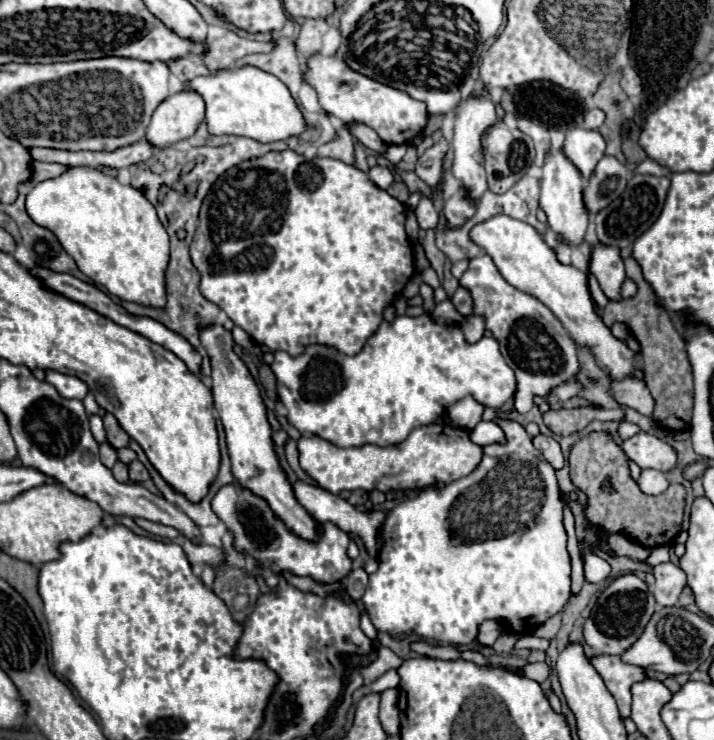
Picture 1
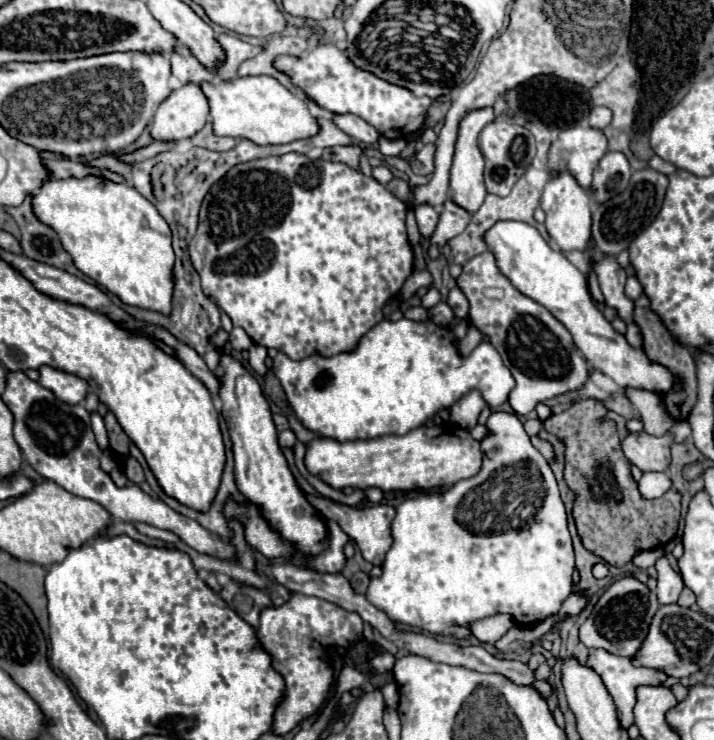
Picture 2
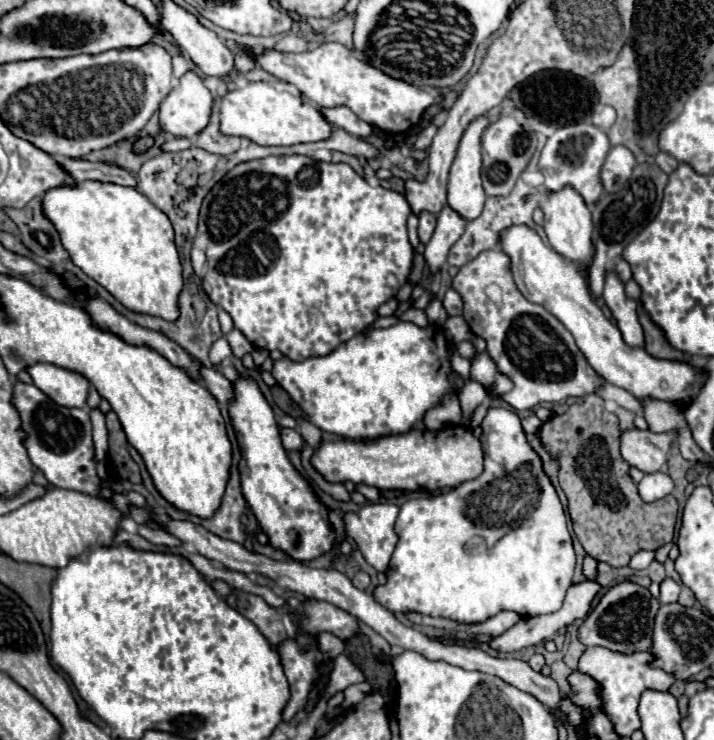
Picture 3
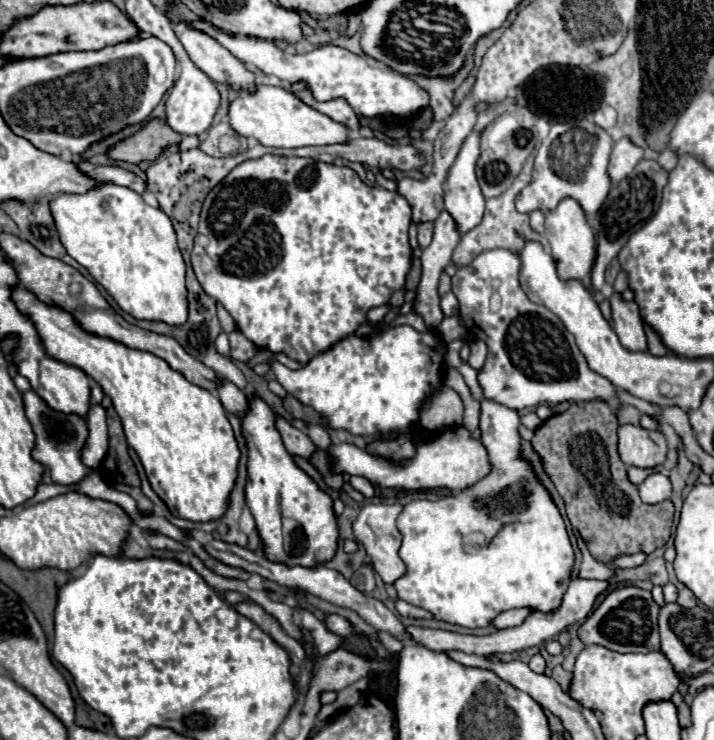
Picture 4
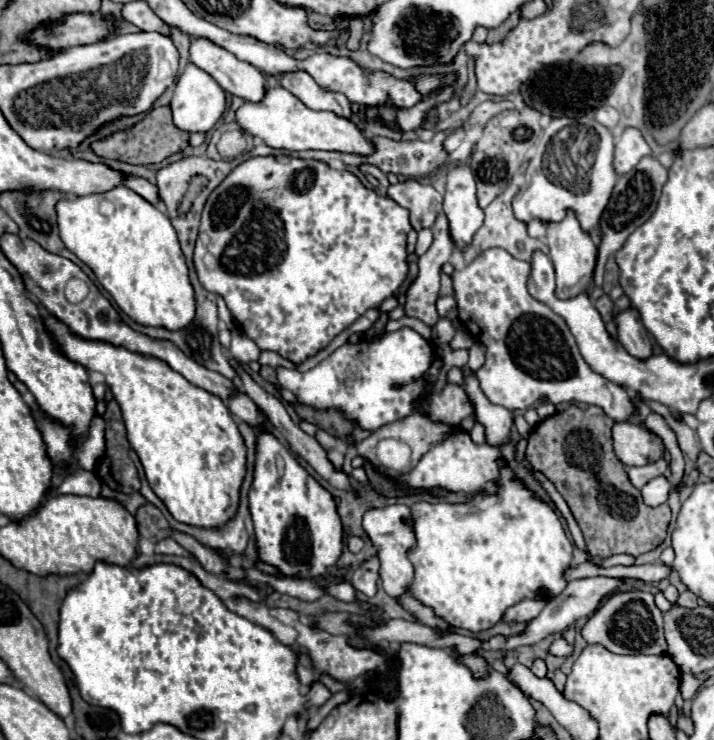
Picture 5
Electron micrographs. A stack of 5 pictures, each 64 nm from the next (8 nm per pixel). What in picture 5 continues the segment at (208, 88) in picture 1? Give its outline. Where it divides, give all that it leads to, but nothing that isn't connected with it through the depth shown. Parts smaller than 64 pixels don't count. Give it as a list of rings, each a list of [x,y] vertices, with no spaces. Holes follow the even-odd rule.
[[[274,86],[266,92],[262,102],[244,102],[236,112],[236,120],[246,134],[262,138],[272,148],[286,150],[328,150],[328,152],[346,152],[358,156],[374,154],[374,144],[370,138],[348,118],[342,118],[334,112],[310,110],[300,98],[288,92],[282,86]]]

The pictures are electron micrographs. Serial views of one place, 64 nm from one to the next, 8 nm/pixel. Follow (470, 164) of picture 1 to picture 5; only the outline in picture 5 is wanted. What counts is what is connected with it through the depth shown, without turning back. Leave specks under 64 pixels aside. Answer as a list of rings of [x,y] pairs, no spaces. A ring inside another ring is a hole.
[[[454,166],[448,172],[444,192],[444,214],[448,216],[450,236],[458,250],[472,244],[474,234],[480,230],[484,212],[476,202],[476,184],[468,166]]]

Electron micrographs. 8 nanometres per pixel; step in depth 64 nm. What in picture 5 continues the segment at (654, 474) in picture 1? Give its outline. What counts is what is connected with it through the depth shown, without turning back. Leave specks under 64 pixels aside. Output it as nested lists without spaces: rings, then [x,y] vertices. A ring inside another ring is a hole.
[[[658,476],[658,478],[650,480],[640,492],[642,492],[644,504],[648,504],[648,506],[660,506],[660,504],[664,504],[668,500],[670,490],[672,490],[672,486],[666,480],[666,476]]]

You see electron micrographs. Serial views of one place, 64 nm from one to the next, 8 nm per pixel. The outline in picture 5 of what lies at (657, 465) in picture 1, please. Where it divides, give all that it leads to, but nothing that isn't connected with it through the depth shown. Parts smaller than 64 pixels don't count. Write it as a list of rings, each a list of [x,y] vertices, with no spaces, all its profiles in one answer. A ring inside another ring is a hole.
[[[616,422],[612,426],[614,454],[624,466],[646,466],[662,456],[660,438],[632,422]]]

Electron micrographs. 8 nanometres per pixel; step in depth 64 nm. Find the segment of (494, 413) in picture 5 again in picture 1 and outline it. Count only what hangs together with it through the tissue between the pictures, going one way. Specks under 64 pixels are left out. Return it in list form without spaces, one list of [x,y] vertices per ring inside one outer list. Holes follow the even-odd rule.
[[[494,418],[494,422],[504,430],[506,434],[506,442],[496,442],[496,444],[488,444],[484,446],[484,456],[480,466],[476,468],[476,472],[446,484],[444,488],[426,488],[422,490],[416,498],[404,500],[400,502],[394,512],[388,512],[386,524],[382,528],[382,550],[378,556],[378,572],[370,574],[370,582],[366,586],[366,592],[362,596],[362,606],[368,610],[372,624],[376,626],[376,630],[382,632],[390,632],[396,638],[404,638],[406,632],[414,632],[418,634],[418,638],[422,640],[438,640],[438,642],[450,642],[450,644],[470,644],[476,640],[478,634],[478,626],[482,620],[488,618],[496,618],[502,620],[512,632],[518,634],[530,634],[534,632],[534,628],[540,628],[548,618],[552,618],[554,614],[558,614],[568,598],[570,598],[570,554],[566,548],[566,530],[564,530],[564,506],[560,500],[560,490],[558,490],[558,482],[556,482],[556,474],[554,468],[550,466],[550,462],[532,446],[532,438],[526,434],[526,430],[510,418]]]

